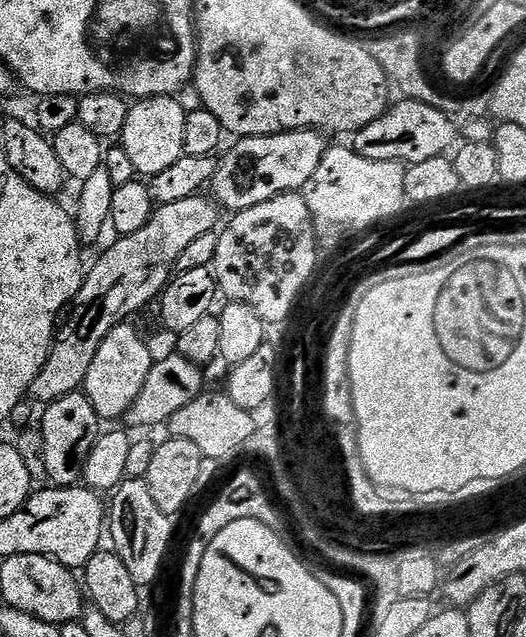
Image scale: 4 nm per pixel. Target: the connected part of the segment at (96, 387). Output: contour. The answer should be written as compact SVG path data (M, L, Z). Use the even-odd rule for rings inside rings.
M130 322L121 323L111 330L105 341L101 341L101 349L97 349L97 357L93 357L93 365L89 365L89 373L81 388L103 421L122 420L126 416L151 372L151 351L146 341L139 336L138 329L131 326Z

